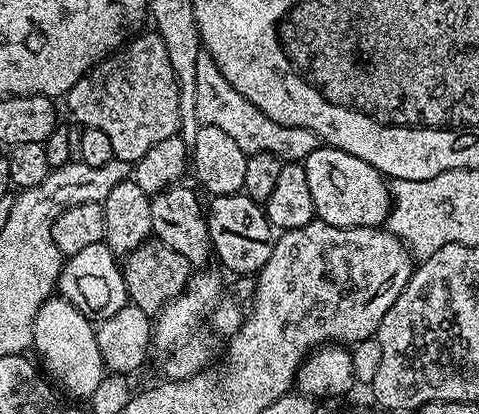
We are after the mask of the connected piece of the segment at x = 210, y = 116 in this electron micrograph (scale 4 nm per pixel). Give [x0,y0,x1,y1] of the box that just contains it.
[195,50,322,162]

